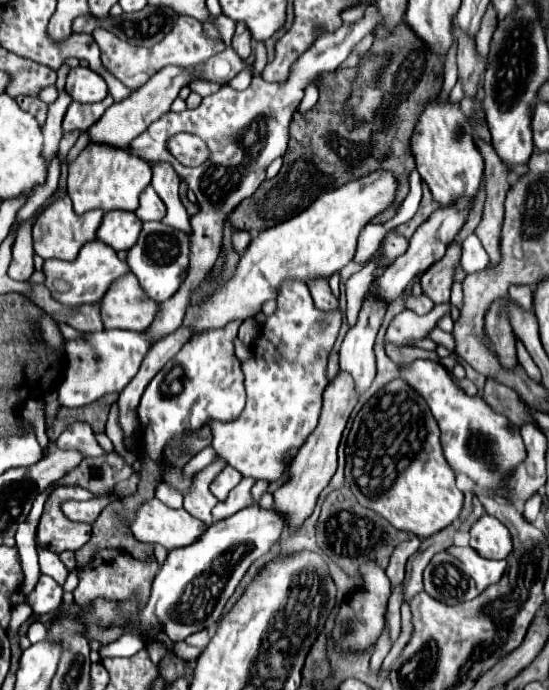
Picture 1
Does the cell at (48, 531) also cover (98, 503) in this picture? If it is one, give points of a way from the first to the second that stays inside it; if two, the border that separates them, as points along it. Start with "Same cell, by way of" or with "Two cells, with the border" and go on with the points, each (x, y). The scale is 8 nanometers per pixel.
Two cells, with the border (92, 525), (67, 519), (63, 513), (62, 504), (69, 501), (86, 501), (94, 497), (94, 494)

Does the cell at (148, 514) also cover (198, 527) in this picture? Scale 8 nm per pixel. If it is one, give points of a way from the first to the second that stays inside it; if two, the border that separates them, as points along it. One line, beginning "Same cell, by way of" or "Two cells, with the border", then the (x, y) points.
Same cell, by way of (147, 517)

